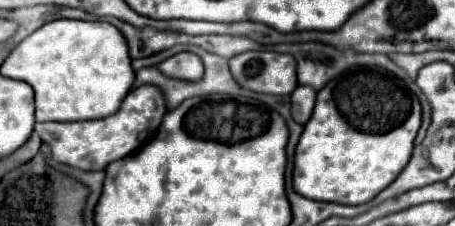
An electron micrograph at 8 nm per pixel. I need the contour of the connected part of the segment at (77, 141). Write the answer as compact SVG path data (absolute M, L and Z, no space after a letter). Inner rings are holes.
M139 86L131 90L125 96L121 108L107 118L85 120L85 122L39 122L35 124L35 132L49 146L55 162L85 172L95 172L107 168L111 162L141 148L155 134L165 112L167 112L165 100L159 88Z

